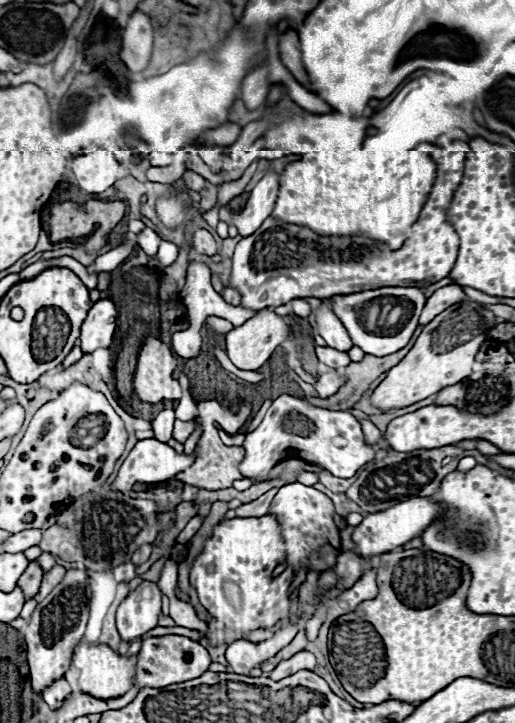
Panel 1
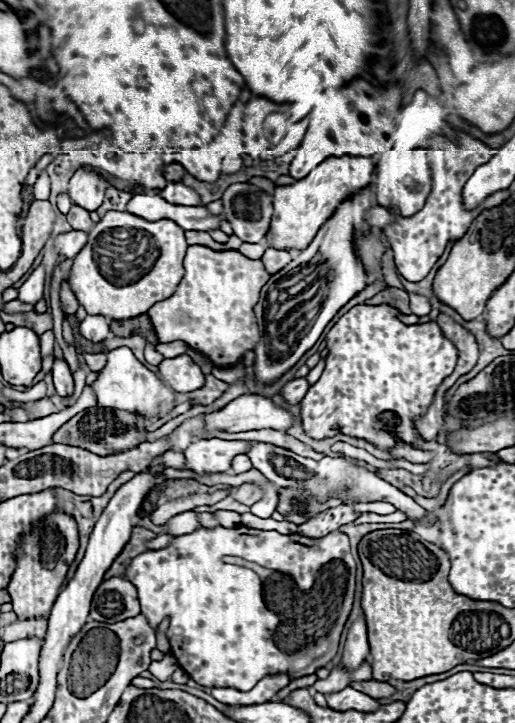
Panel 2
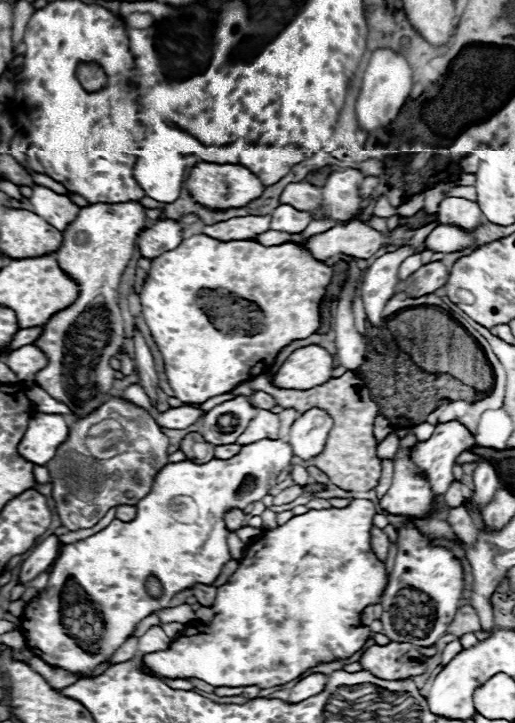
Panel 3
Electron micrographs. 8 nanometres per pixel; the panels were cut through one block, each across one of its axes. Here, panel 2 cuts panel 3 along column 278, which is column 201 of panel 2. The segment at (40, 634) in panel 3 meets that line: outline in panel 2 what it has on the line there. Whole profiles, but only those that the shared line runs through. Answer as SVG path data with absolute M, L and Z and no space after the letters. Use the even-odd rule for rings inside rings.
M198 440L184 450L186 468L202 474L202 472L228 472L234 456L248 452L252 446L250 440Z

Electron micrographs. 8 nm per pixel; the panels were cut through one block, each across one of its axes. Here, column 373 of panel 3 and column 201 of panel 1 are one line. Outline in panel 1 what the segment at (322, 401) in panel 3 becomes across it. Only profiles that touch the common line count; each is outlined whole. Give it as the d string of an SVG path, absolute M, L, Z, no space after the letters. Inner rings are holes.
M204 400L204 402L196 402L196 408L198 408L198 416L194 420L188 420L188 422L182 422L182 420L176 420L174 424L174 434L172 438L176 438L178 442L186 442L186 438L200 426L202 428L202 436L196 444L196 460L192 466L188 466L184 472L176 474L174 478L184 482L184 484L192 484L196 488L204 488L204 490L220 490L220 488L230 488L234 480L240 480L244 478L238 470L238 464L244 460L244 448L240 446L224 446L222 440L218 438L218 428L216 428L216 420L212 418L212 400Z

